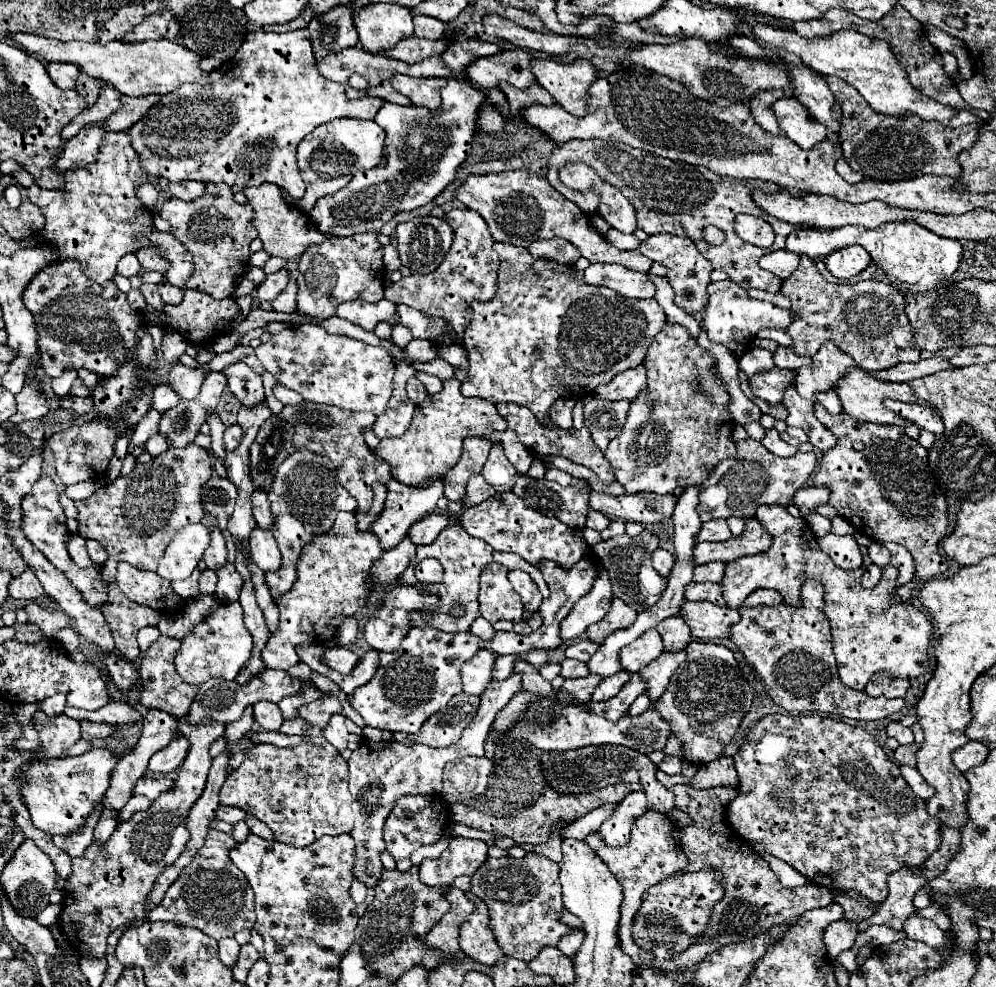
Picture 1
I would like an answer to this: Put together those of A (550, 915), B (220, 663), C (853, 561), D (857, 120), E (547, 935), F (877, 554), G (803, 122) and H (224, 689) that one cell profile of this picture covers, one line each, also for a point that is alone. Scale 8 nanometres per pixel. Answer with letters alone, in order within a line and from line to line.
A E
B
C
D
F
G
H

